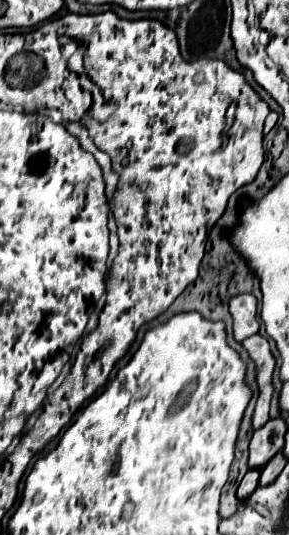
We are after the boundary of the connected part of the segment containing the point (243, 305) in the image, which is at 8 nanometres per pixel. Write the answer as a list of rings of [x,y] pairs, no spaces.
[[[239,294],[229,300],[229,312],[233,316],[235,340],[243,342],[245,338],[257,334],[257,300],[253,294]]]

